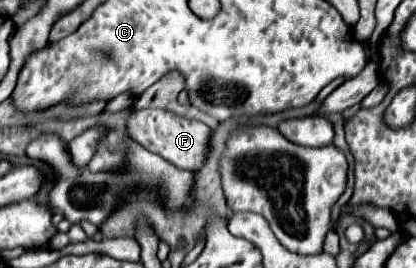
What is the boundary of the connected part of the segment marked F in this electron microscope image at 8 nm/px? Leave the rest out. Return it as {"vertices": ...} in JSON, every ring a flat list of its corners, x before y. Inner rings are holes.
{"vertices":[[144,109,144,111,136,111,128,119,128,129,130,129,130,135,136,143,140,143,144,149,148,149,152,153,158,153,160,157,164,157,178,169,194,171,206,159,210,127,200,121,184,119,184,117,178,117,178,115,164,111,164,109]]}

